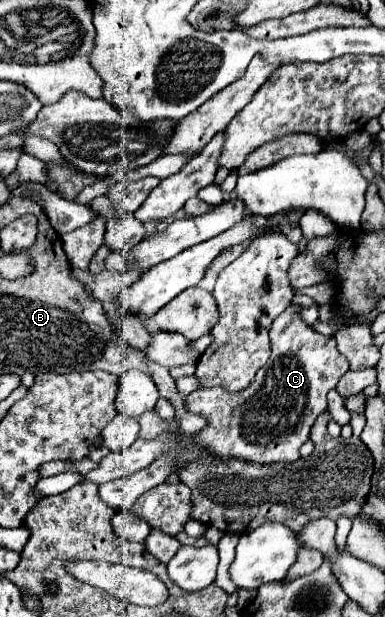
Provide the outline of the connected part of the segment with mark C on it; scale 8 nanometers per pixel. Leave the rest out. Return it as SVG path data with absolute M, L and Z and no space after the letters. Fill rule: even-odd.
M289 306L275 318L269 330L271 356L245 390L231 394L215 386L187 396L189 408L205 414L209 420L209 426L195 436L201 448L211 450L223 460L241 458L257 464L299 460L299 448L309 440L311 426L327 410L327 392L349 370L349 362L335 348L335 338L315 332L299 318L297 310L299 306Z

